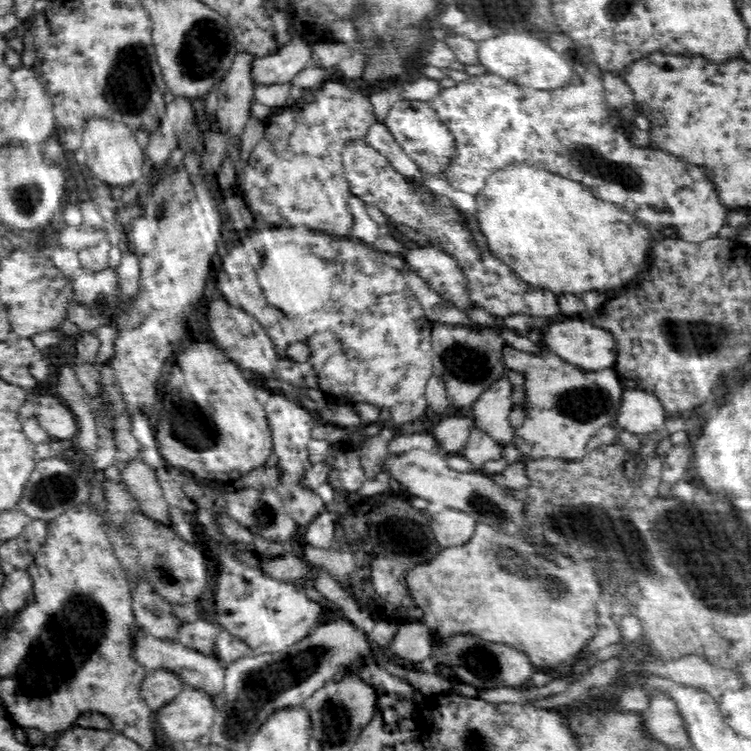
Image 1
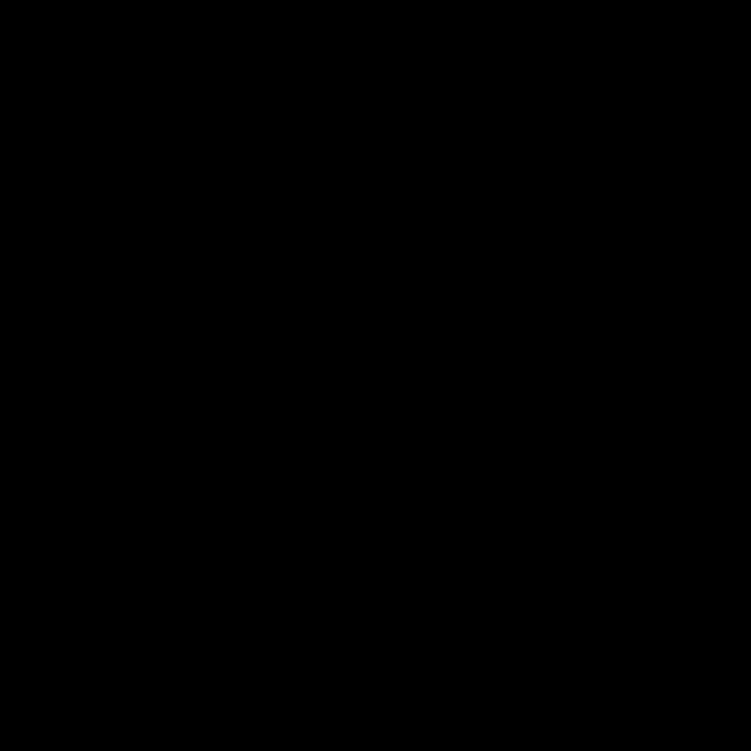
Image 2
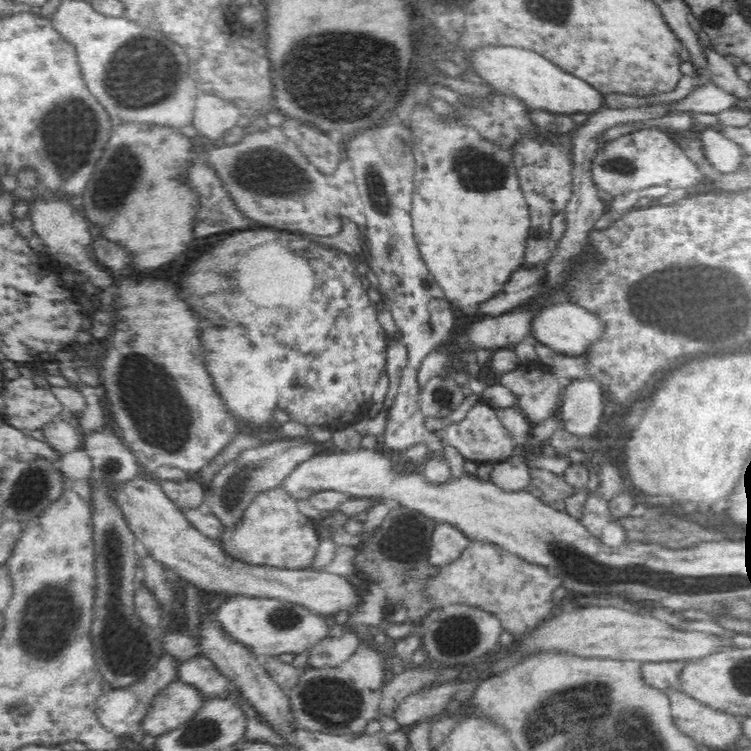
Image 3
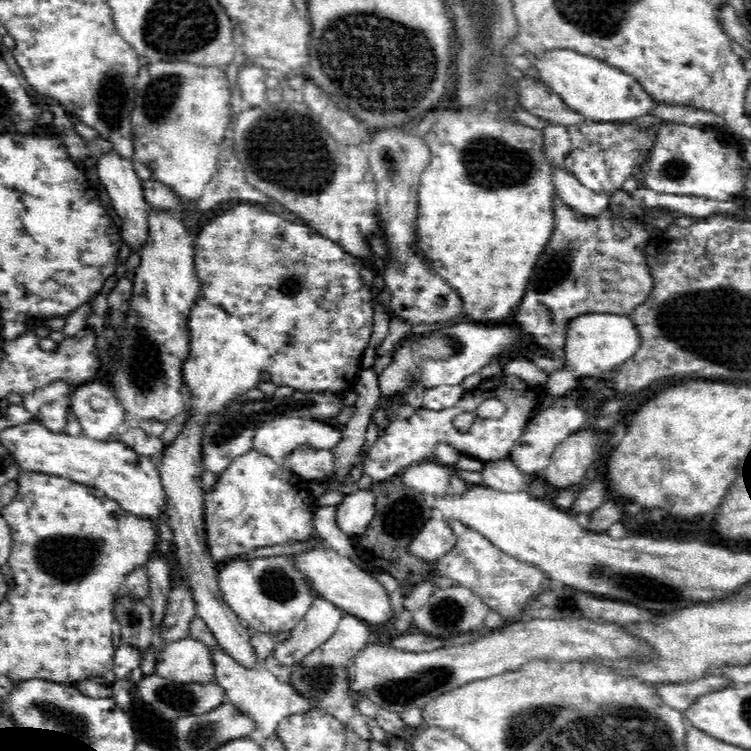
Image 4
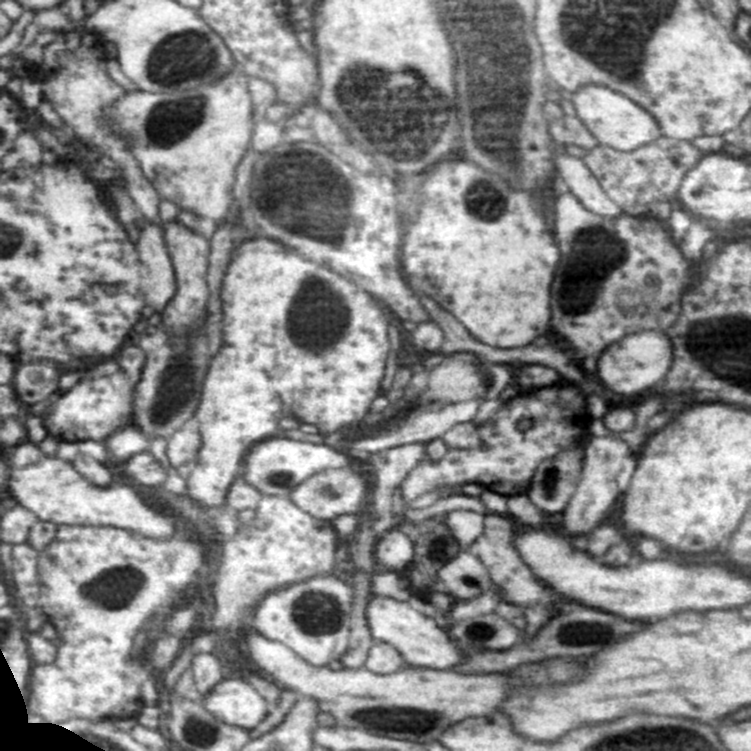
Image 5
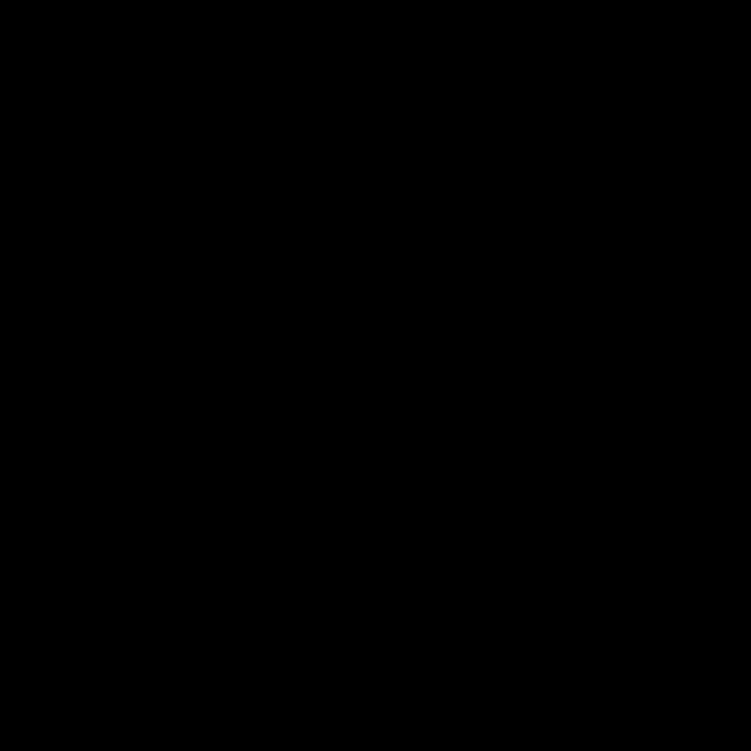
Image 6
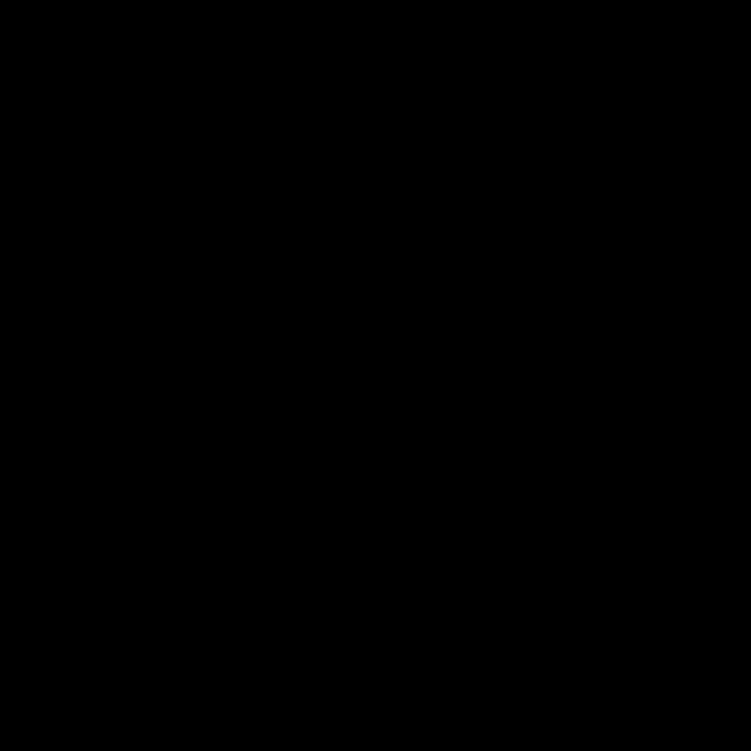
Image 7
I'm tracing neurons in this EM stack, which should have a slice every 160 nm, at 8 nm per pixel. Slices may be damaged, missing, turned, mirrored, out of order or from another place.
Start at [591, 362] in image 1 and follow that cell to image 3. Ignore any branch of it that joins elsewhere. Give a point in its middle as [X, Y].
[566, 328]

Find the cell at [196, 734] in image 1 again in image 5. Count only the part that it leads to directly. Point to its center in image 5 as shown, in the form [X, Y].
[236, 703]

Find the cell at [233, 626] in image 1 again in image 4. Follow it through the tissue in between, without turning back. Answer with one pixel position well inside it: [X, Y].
[270, 596]

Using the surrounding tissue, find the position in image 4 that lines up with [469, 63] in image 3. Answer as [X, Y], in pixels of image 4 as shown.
[504, 54]

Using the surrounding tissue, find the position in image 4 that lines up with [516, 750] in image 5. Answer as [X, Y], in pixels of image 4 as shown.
[478, 725]

